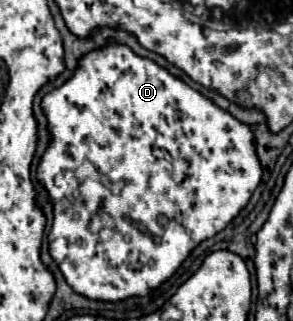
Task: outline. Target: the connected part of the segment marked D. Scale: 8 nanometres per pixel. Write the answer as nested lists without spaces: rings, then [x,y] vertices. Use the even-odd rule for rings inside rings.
[[[111,42],[103,50],[89,52],[87,56],[83,56],[79,66],[77,66],[77,70],[75,70],[75,74],[61,88],[55,88],[53,92],[49,92],[43,98],[41,104],[43,104],[43,112],[45,112],[47,120],[49,120],[51,134],[53,134],[53,142],[47,148],[47,152],[43,154],[43,158],[41,158],[39,166],[37,166],[37,178],[47,188],[49,196],[53,200],[53,214],[55,214],[53,216],[53,228],[49,232],[49,252],[55,258],[55,262],[59,264],[67,284],[77,294],[83,294],[87,298],[117,302],[117,300],[123,300],[123,298],[129,298],[129,296],[145,296],[151,288],[157,288],[161,282],[165,282],[177,270],[177,266],[189,256],[193,246],[197,246],[205,238],[211,238],[213,234],[223,230],[239,214],[239,210],[249,202],[253,190],[257,188],[257,184],[261,180],[261,164],[257,162],[257,154],[253,150],[253,128],[237,122],[233,116],[229,116],[225,110],[221,110],[215,104],[211,104],[197,90],[193,90],[191,86],[187,86],[179,78],[171,76],[167,70],[157,66],[153,60],[139,58],[127,46],[117,46],[117,44]],[[155,148],[167,150],[171,154],[171,158],[183,158],[189,164],[181,184],[173,182],[171,164],[167,164],[165,160],[157,160],[153,156]],[[83,162],[91,162],[97,168],[101,178],[97,178],[97,180],[91,180],[91,178],[79,180],[75,176],[75,168],[79,168]],[[93,222],[101,222],[101,226],[97,226],[97,230],[93,230]]]

